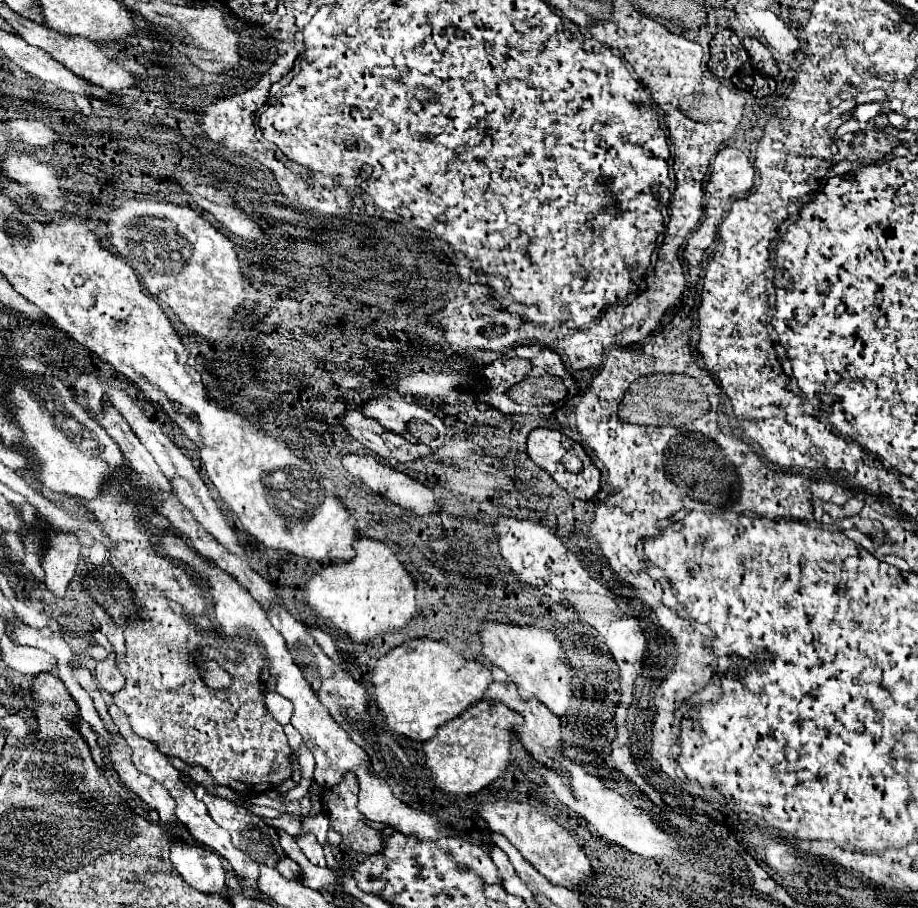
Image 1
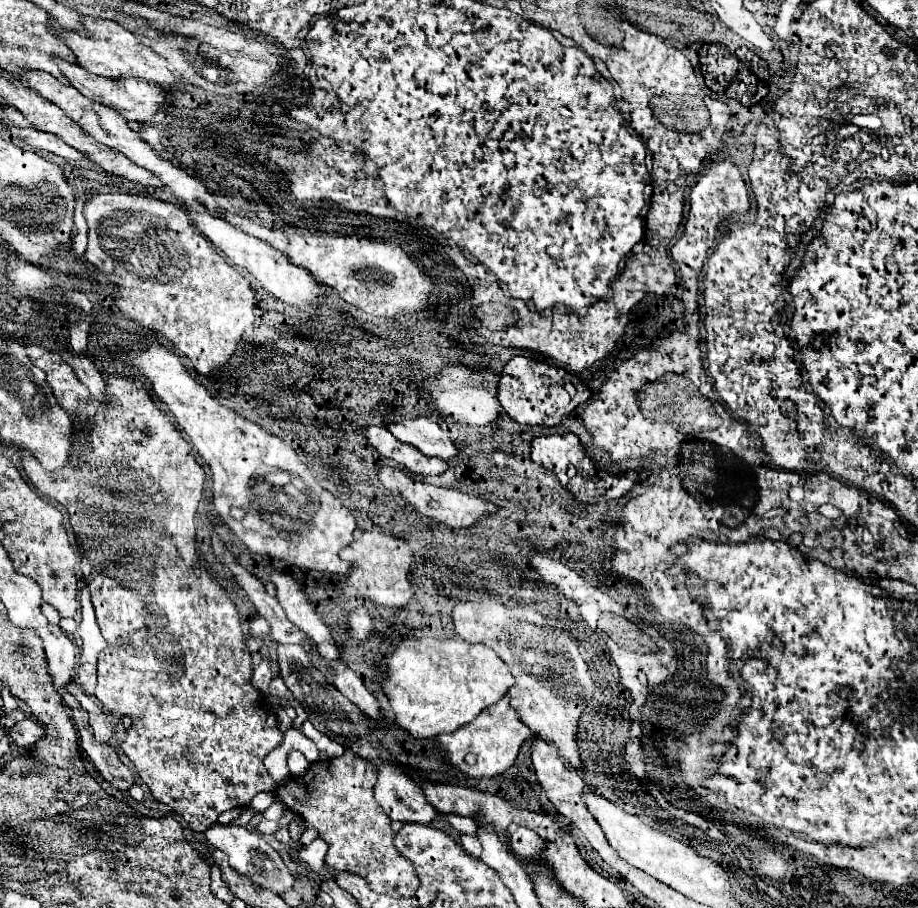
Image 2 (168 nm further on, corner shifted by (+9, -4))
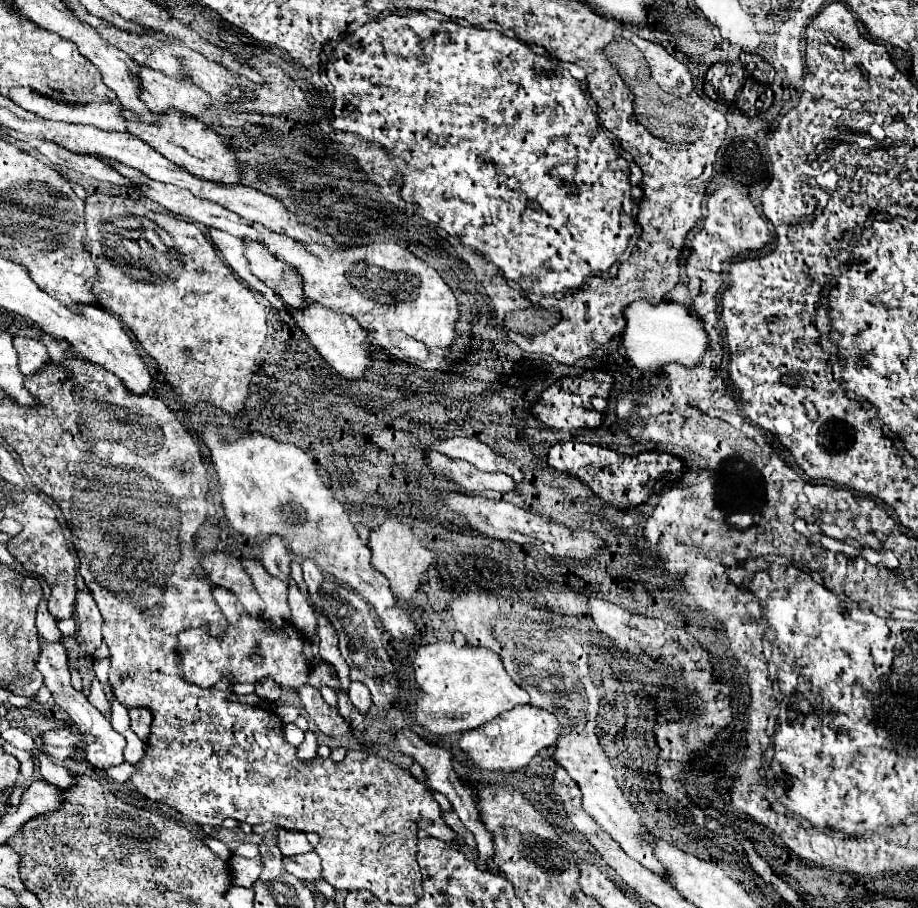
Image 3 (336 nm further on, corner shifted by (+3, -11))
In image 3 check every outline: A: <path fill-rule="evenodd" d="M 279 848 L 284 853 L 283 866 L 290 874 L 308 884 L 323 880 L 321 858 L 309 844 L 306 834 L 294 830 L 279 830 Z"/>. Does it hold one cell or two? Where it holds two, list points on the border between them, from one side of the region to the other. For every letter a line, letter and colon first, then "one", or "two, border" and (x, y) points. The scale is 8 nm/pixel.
A: two, border (313, 851), (287, 854), (285, 856)

